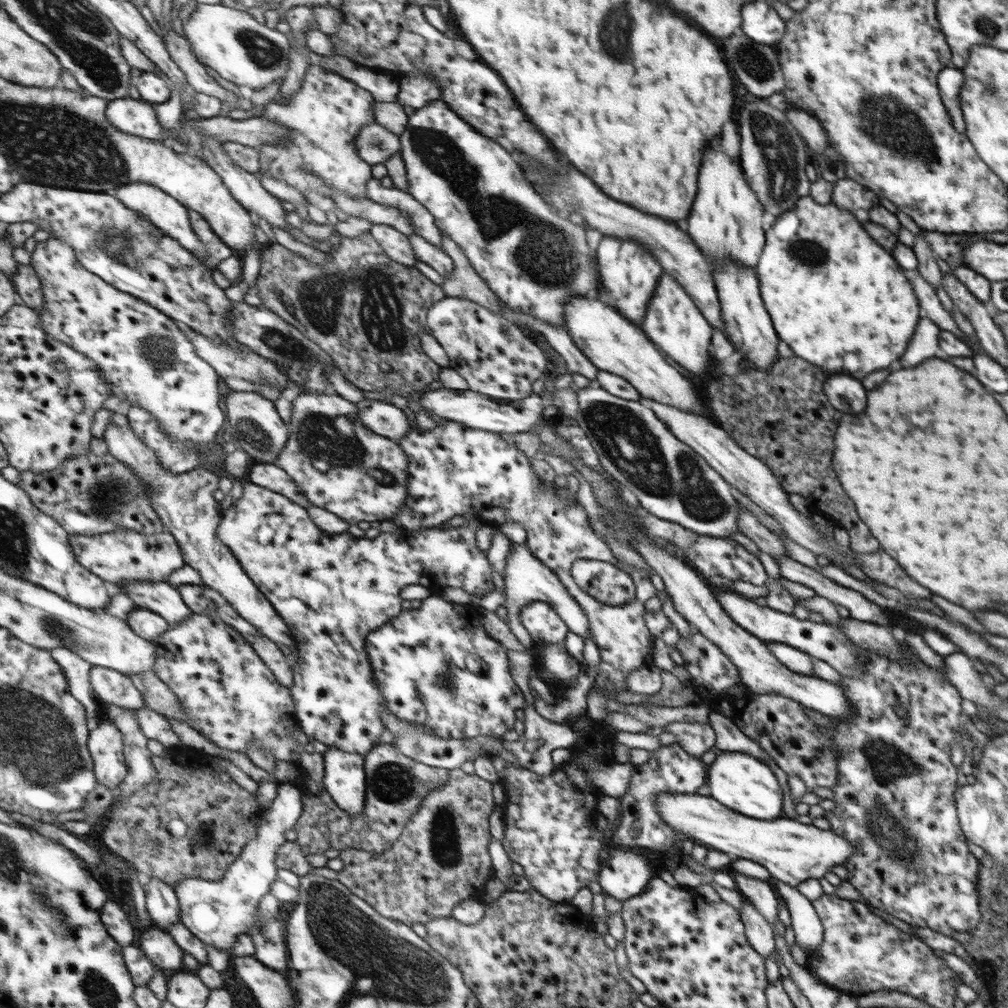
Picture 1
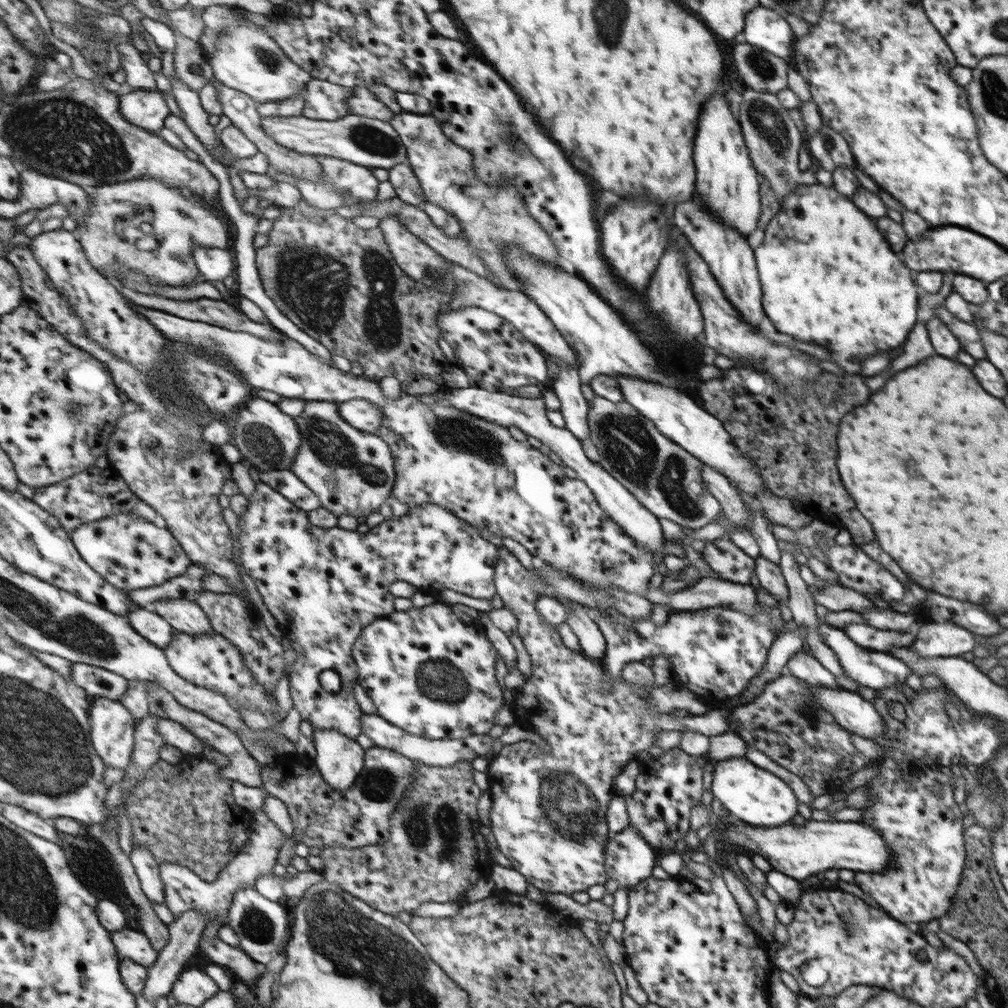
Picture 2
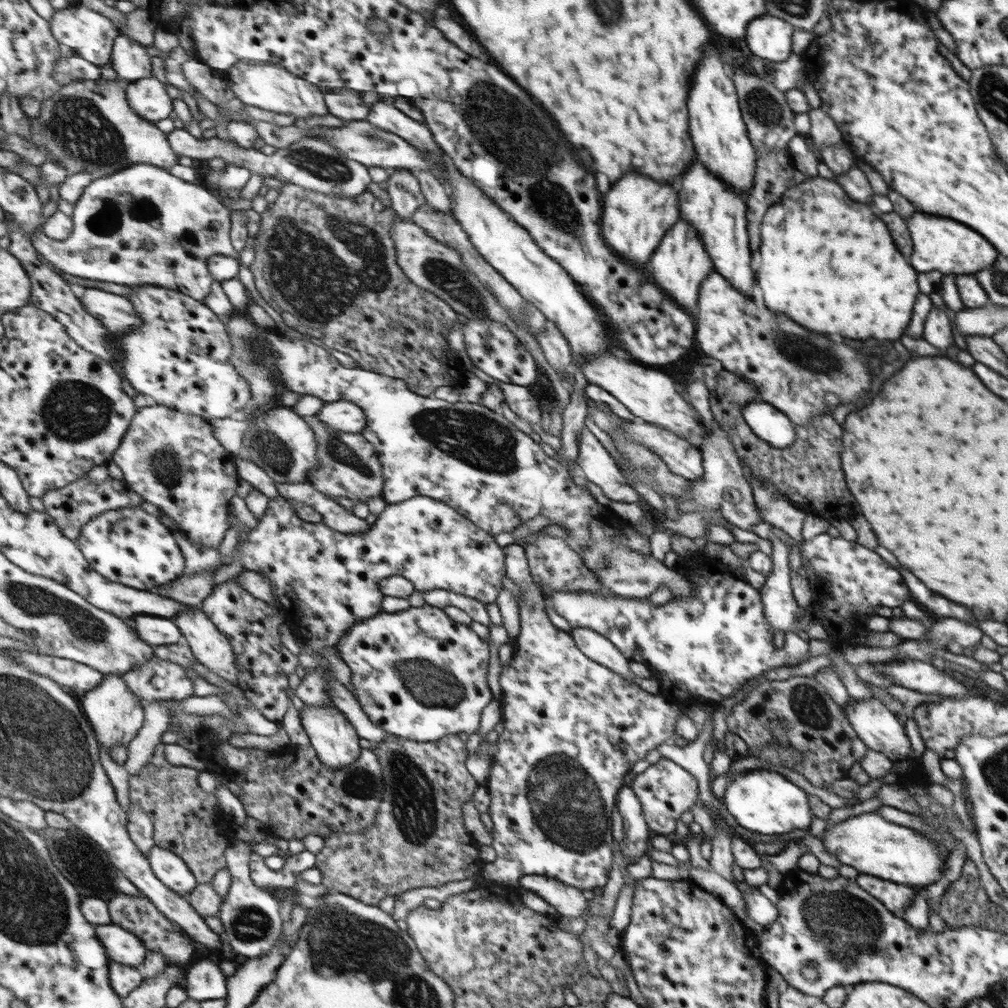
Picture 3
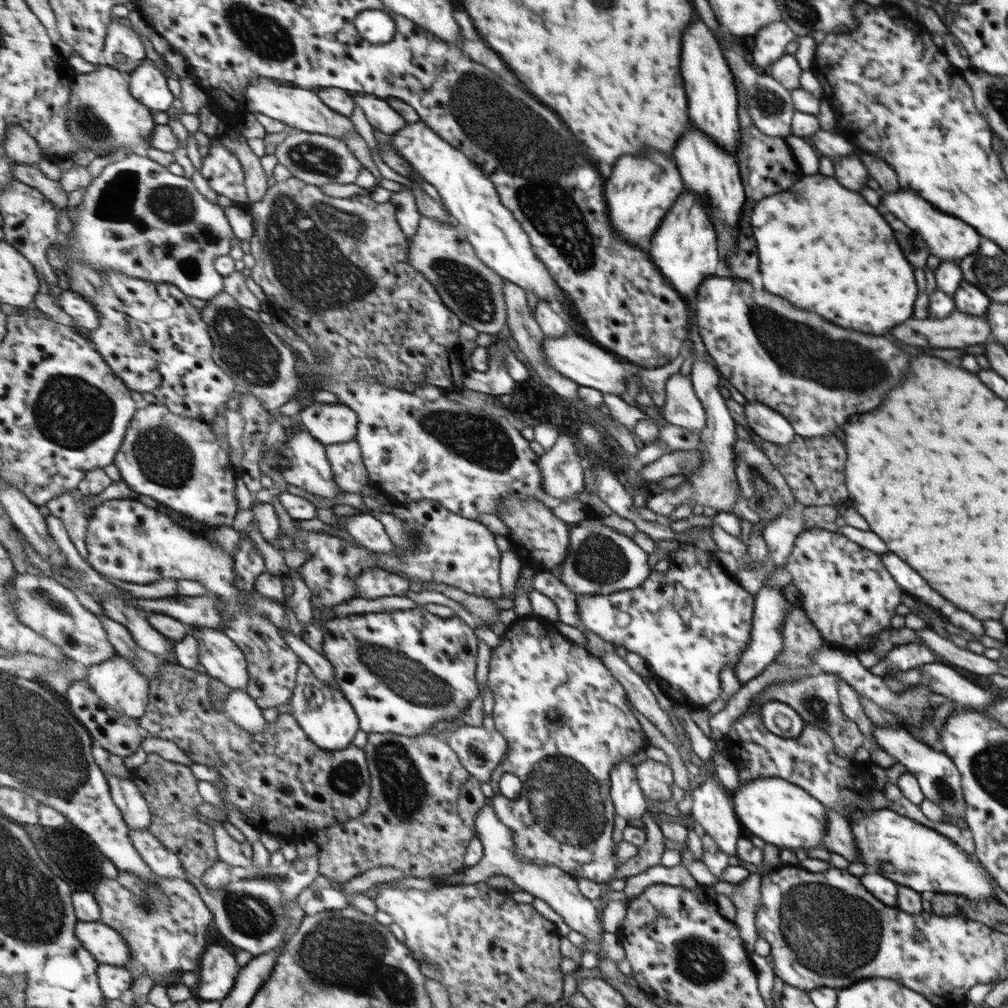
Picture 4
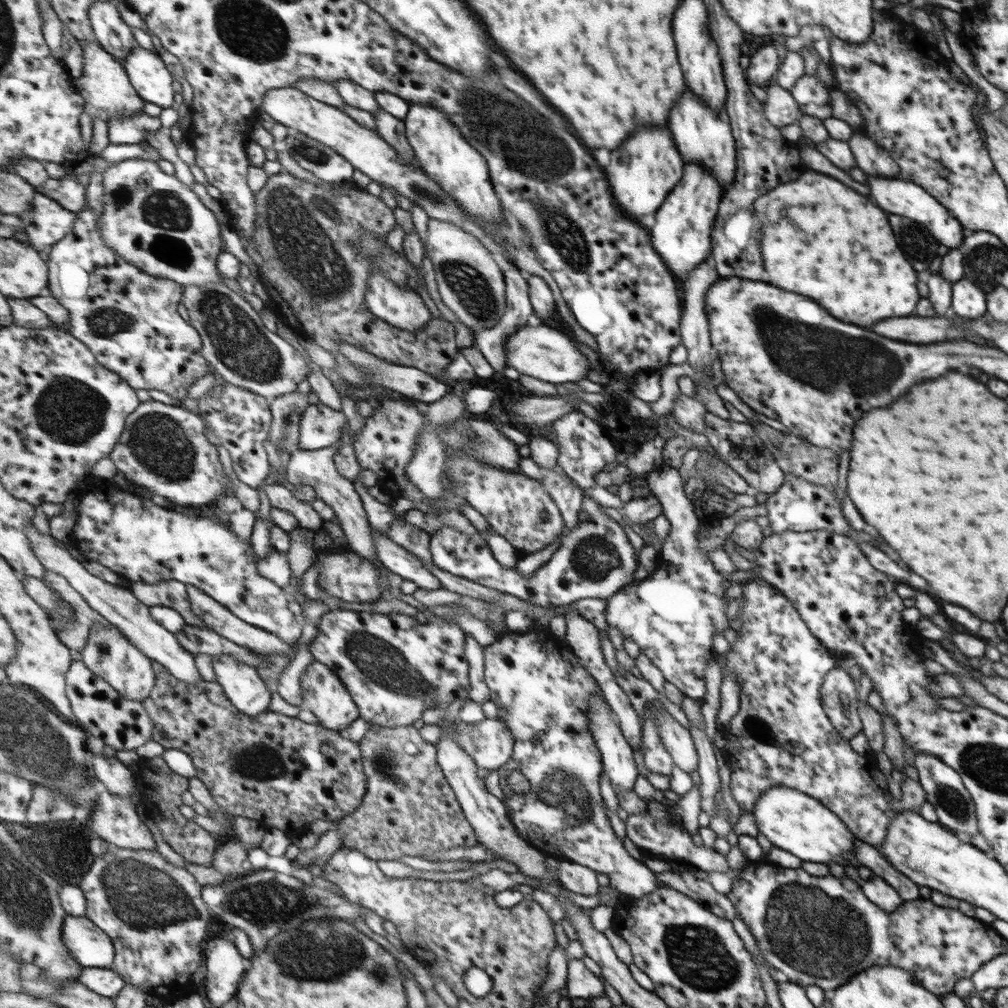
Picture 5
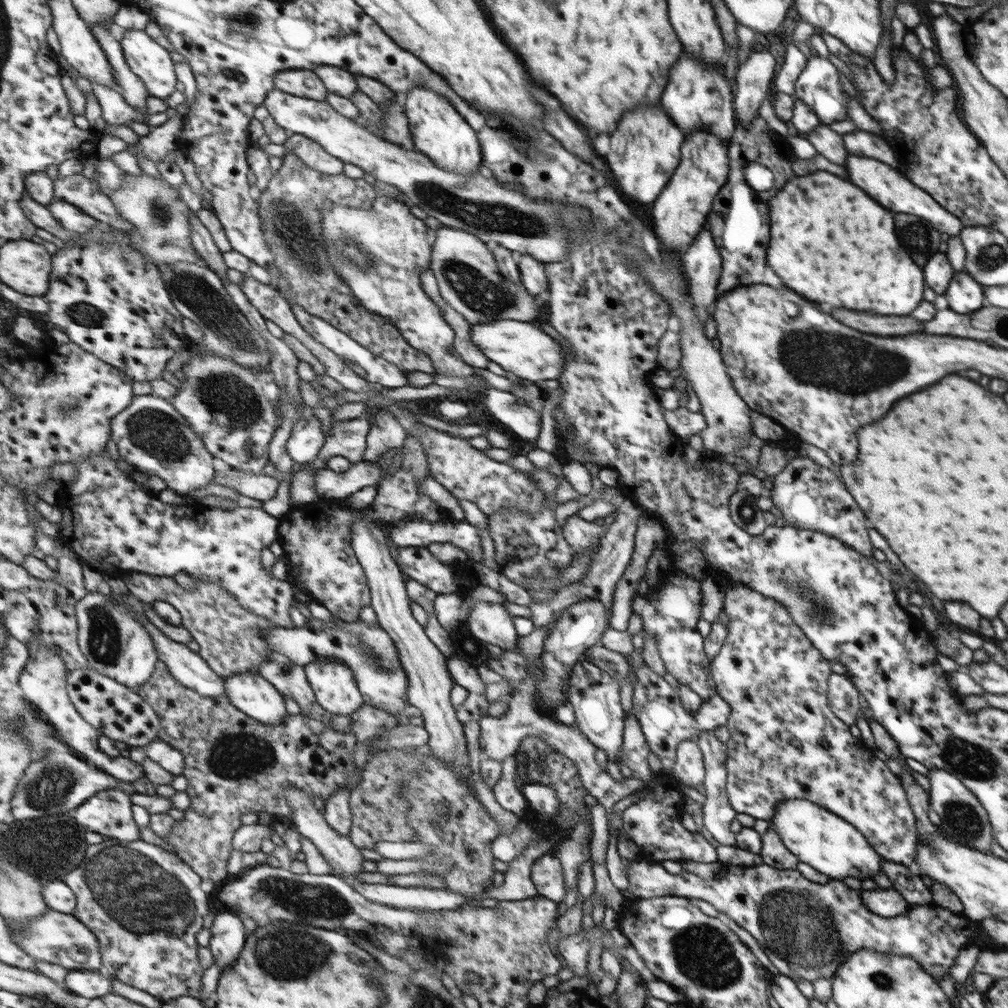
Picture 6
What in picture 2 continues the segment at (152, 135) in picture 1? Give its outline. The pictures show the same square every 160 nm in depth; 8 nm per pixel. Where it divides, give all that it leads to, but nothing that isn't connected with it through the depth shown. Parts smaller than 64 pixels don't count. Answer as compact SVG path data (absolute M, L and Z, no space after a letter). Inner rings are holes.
M132 90L120 98L120 109L131 123L159 134L165 118L171 114L165 96L159 90Z

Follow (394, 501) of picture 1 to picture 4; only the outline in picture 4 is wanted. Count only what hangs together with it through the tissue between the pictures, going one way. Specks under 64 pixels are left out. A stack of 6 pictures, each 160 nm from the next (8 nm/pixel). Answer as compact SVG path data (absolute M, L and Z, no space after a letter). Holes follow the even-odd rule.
M353 439L346 443L326 445L326 448L340 489L344 492L361 492L372 480L361 445Z

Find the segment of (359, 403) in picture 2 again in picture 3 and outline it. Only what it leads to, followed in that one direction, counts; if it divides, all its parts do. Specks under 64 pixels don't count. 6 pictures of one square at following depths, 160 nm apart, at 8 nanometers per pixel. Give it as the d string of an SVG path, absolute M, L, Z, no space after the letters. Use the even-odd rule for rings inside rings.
M348 400L324 403L317 415L321 417L324 425L339 432L362 433L368 425L363 408Z

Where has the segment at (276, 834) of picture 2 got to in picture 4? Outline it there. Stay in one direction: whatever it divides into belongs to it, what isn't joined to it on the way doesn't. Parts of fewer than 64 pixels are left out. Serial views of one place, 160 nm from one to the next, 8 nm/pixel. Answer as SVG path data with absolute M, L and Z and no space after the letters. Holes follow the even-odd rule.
M130 828L130 837L141 858L147 862L154 874L163 878L187 878L181 858L171 852L151 830Z

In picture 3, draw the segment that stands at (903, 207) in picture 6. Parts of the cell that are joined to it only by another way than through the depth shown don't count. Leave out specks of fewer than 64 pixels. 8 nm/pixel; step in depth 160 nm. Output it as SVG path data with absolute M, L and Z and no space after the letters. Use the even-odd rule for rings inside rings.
M915 212L907 220L907 230L913 240L913 252L909 264L913 264L917 272L937 270L942 275L973 275L983 268L991 267L993 260L998 256L996 249L985 240L985 237L973 232L965 224L959 224L949 218L935 218Z

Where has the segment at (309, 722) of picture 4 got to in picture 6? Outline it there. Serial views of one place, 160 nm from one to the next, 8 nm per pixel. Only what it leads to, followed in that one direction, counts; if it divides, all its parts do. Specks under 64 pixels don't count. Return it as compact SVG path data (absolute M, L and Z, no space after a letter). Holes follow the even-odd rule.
M316 660L305 666L316 702L325 713L350 717L364 706L364 696L349 665L338 660Z

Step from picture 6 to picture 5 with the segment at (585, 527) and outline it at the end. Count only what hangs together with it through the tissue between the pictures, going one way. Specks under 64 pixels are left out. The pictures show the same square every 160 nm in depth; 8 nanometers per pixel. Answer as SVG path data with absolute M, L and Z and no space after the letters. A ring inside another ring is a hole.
M523 457L520 460L520 467L523 474L544 484L544 488L558 508L563 525L571 532L578 531L582 525L577 519L578 512L582 510L581 489L567 479L557 464L554 468L543 468L532 458Z

